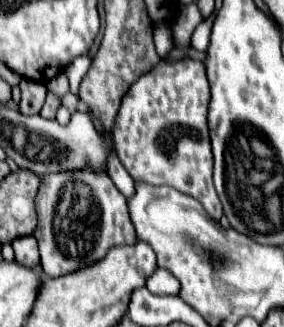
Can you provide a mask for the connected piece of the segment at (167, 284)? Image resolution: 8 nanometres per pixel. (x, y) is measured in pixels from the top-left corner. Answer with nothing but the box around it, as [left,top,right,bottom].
[146,269,180,295]

